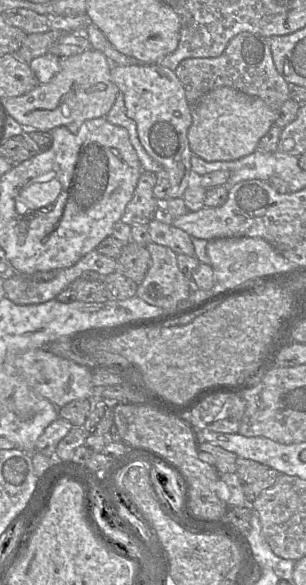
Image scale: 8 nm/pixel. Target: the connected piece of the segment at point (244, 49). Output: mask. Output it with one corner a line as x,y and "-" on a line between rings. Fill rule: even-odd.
242,32
232,38
218,57
187,58
181,61
175,73
183,85
190,105
196,103
207,92
222,86
259,97
273,110
279,110
290,98
289,83
275,68
269,38
250,32

